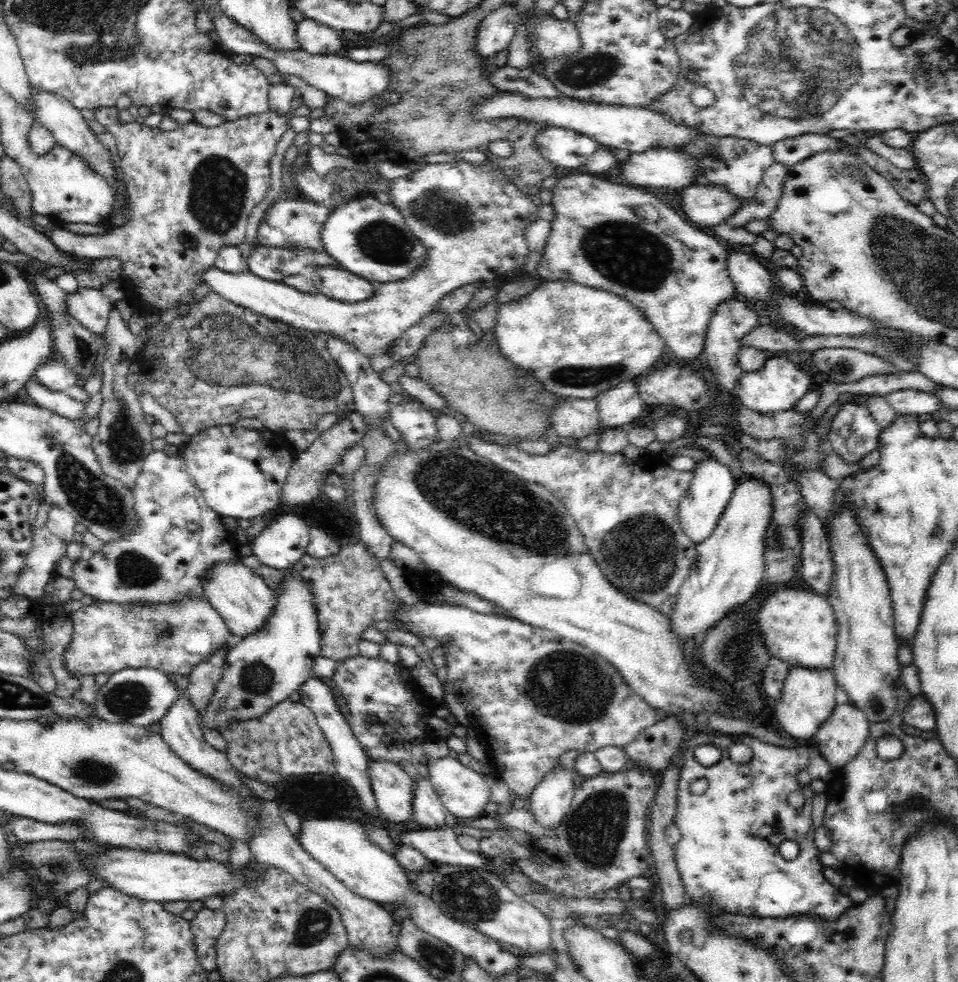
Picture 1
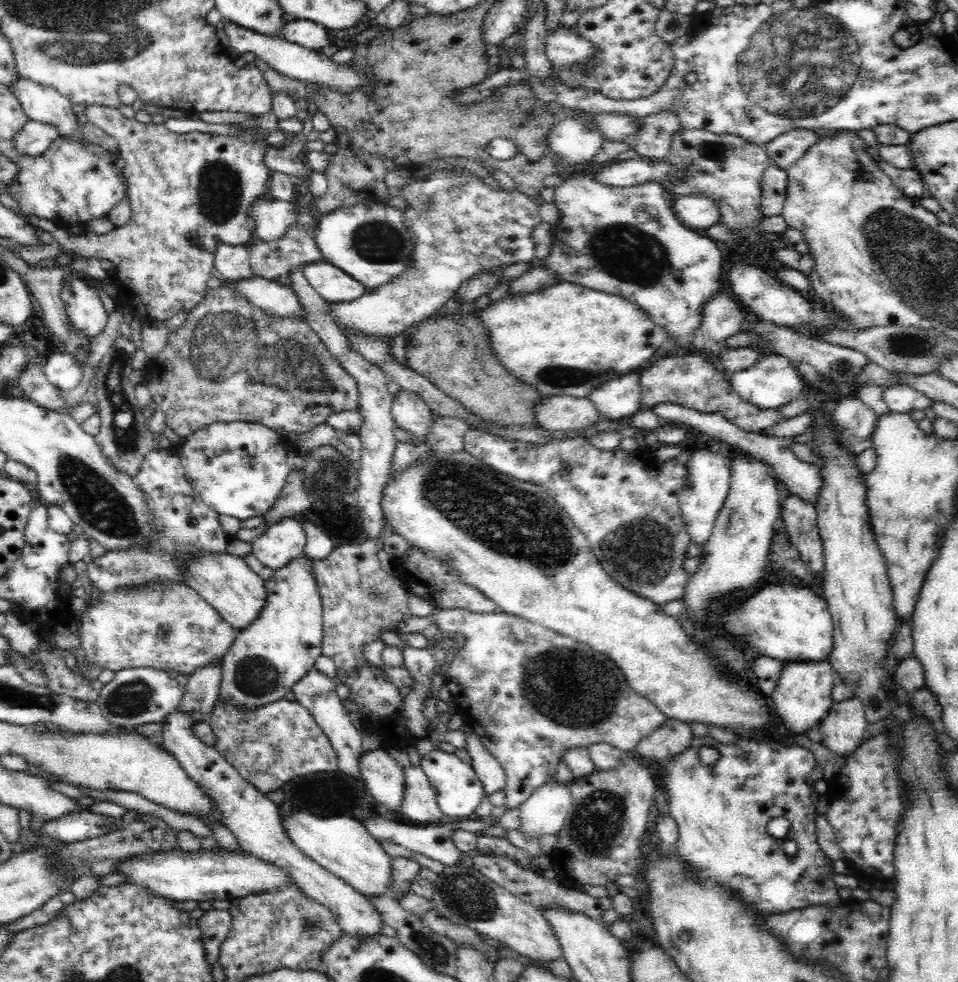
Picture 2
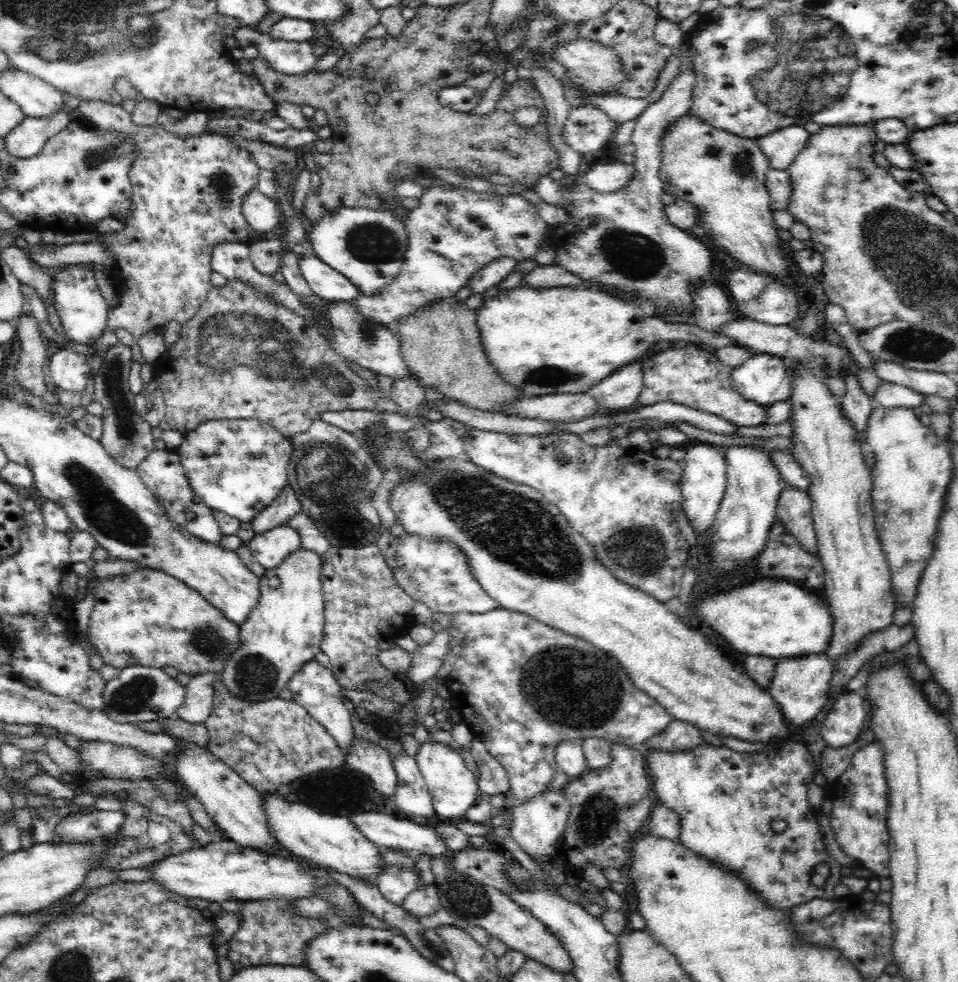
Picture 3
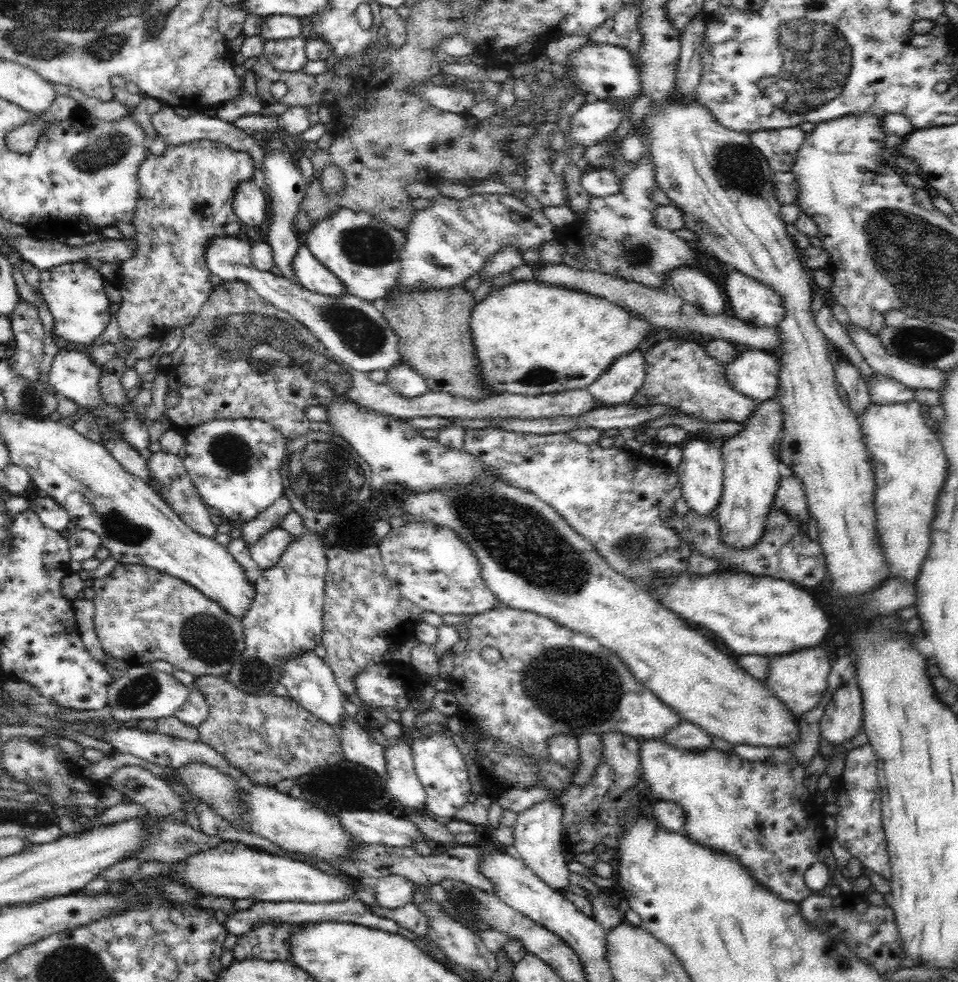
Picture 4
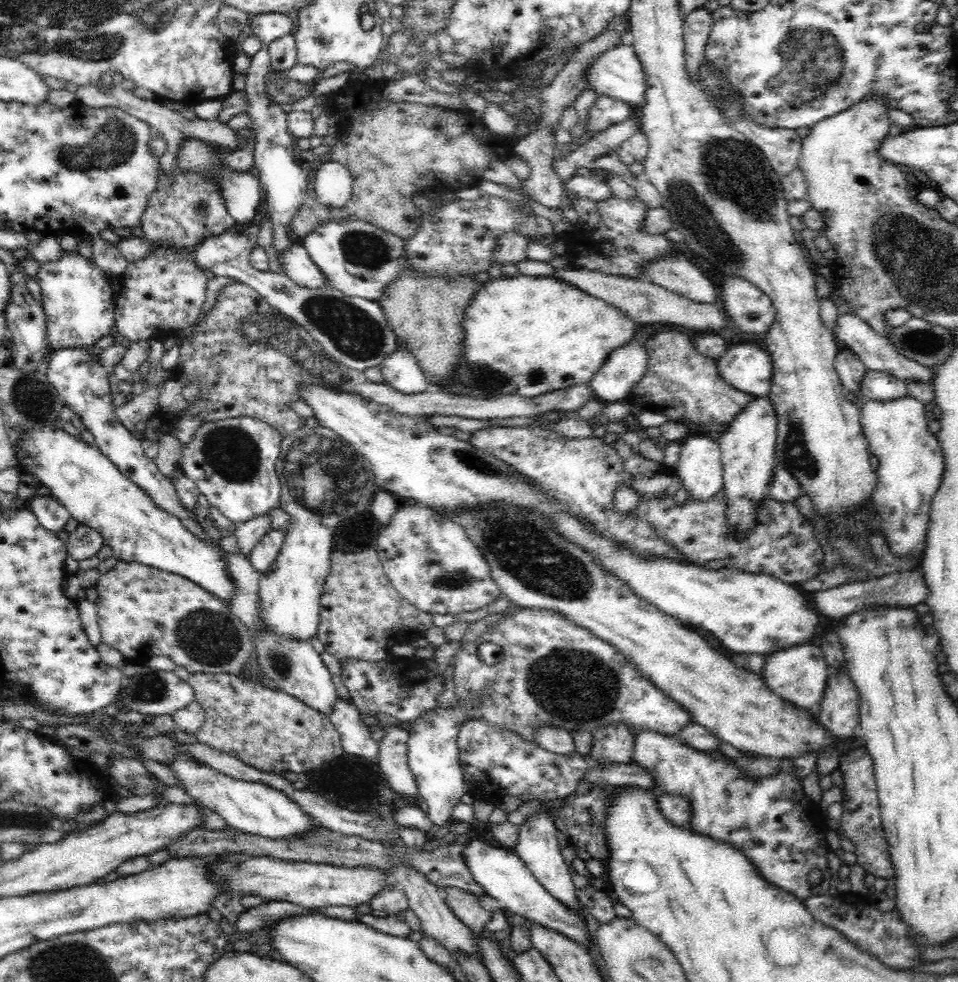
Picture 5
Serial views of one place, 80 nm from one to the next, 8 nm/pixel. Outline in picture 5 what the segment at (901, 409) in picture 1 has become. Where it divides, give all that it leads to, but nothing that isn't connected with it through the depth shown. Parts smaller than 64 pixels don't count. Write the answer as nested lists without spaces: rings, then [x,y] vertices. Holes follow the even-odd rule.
[[[867,370],[860,380],[860,392],[863,398],[872,400],[896,400],[907,394],[904,381],[874,370]]]

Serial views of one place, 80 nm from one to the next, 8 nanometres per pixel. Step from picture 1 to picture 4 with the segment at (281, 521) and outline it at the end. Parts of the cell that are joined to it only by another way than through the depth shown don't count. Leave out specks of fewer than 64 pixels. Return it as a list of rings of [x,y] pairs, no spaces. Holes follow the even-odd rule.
[[[276,527],[269,530],[258,542],[249,546],[252,561],[260,567],[260,570],[268,570],[276,565],[284,550],[294,540],[293,535],[284,530],[283,527]]]

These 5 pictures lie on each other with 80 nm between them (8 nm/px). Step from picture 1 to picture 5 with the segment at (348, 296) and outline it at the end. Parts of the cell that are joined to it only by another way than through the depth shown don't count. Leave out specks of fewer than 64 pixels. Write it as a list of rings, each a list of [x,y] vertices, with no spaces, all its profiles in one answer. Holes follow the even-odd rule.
[[[290,244],[284,252],[278,254],[277,262],[284,269],[282,274],[288,276],[297,286],[320,289],[329,284],[323,272],[312,263],[302,245]]]

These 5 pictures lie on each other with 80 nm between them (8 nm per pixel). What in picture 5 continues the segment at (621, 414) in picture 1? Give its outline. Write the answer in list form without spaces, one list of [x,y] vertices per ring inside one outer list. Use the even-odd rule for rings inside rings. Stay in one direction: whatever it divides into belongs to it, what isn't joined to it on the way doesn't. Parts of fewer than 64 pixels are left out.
[[[636,341],[624,344],[604,360],[589,386],[604,404],[622,401],[646,370],[647,349]]]

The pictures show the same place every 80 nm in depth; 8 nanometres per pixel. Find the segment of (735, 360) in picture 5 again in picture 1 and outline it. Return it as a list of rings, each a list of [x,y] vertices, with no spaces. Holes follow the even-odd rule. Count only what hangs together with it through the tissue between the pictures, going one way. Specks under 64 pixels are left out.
[[[786,353],[768,355],[764,364],[754,372],[742,372],[734,386],[734,394],[740,404],[756,413],[768,415],[792,409],[796,400],[810,391],[810,378],[802,365],[794,363]]]

